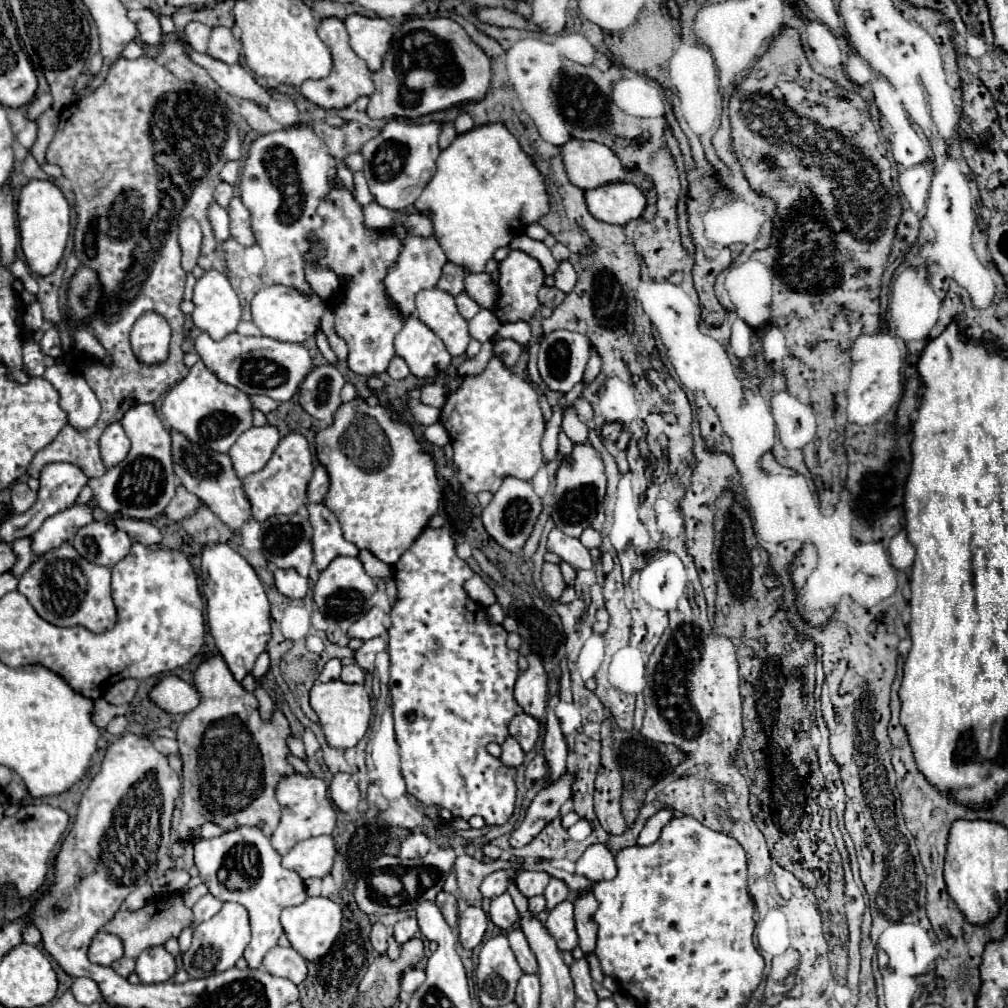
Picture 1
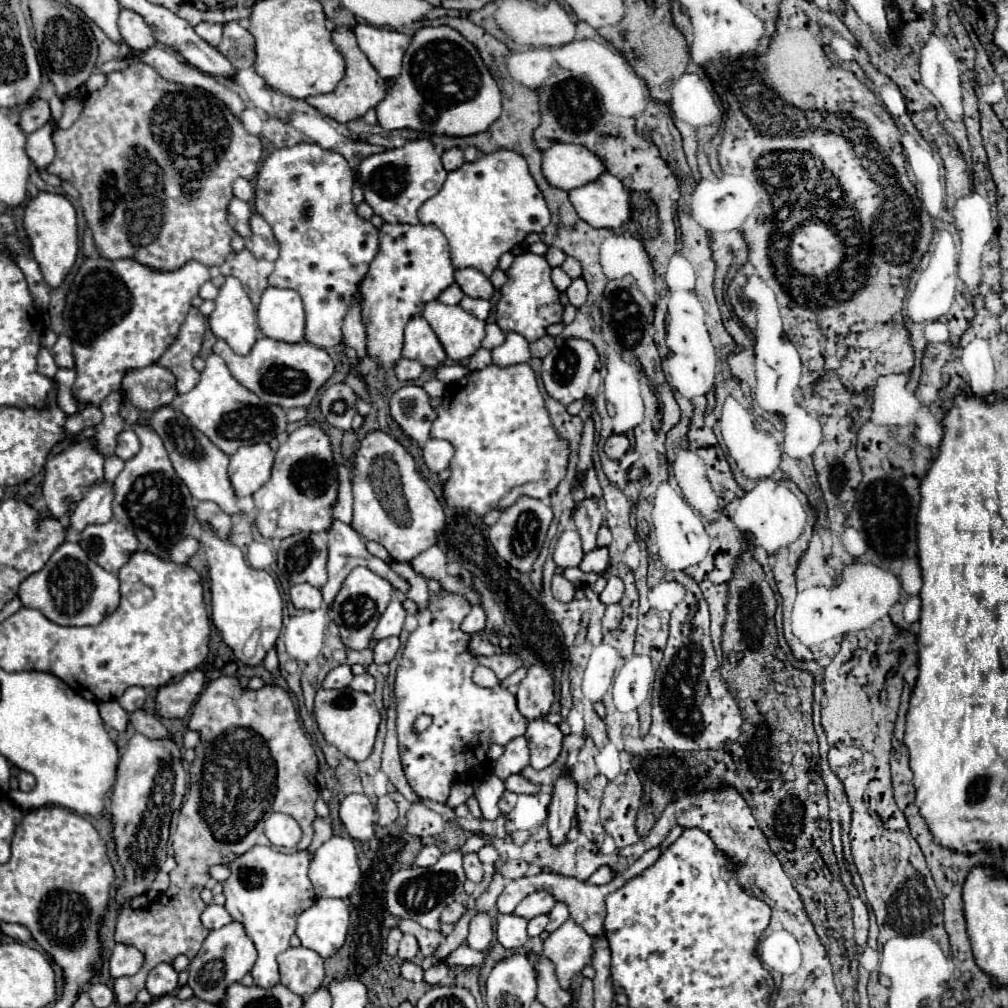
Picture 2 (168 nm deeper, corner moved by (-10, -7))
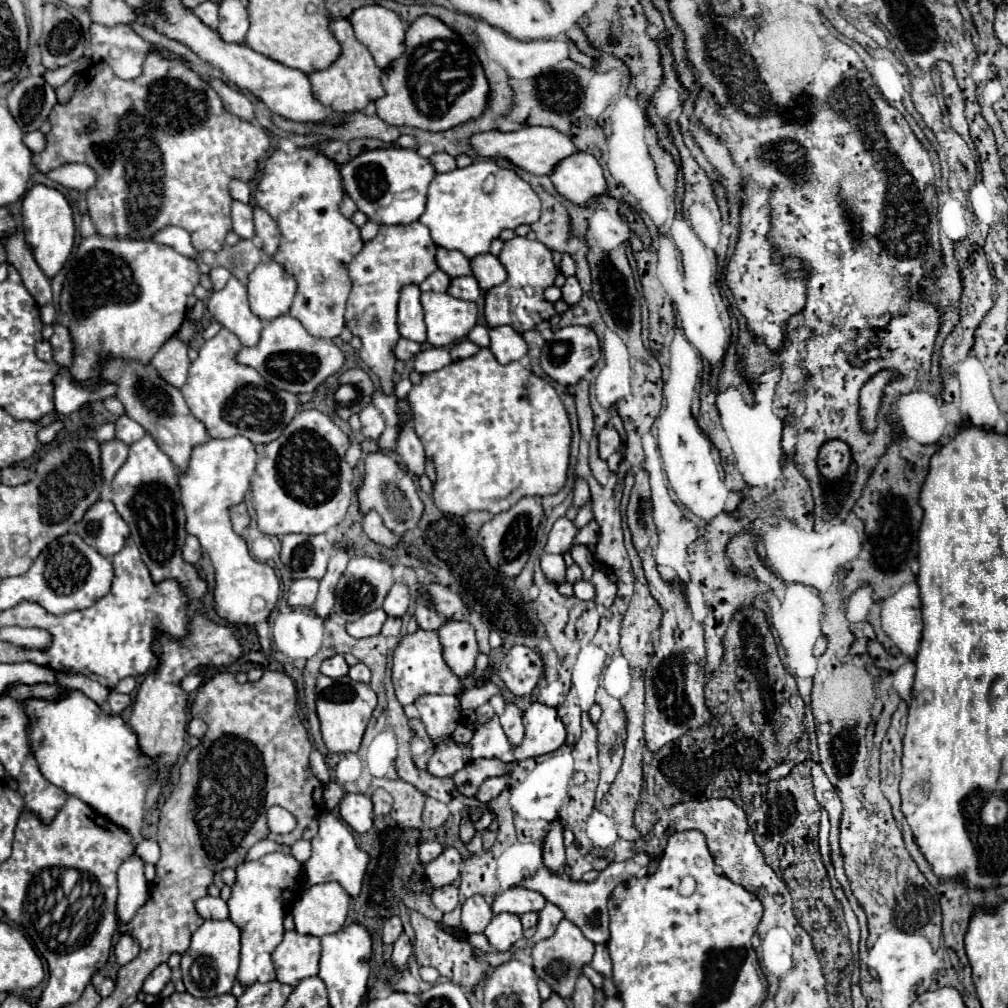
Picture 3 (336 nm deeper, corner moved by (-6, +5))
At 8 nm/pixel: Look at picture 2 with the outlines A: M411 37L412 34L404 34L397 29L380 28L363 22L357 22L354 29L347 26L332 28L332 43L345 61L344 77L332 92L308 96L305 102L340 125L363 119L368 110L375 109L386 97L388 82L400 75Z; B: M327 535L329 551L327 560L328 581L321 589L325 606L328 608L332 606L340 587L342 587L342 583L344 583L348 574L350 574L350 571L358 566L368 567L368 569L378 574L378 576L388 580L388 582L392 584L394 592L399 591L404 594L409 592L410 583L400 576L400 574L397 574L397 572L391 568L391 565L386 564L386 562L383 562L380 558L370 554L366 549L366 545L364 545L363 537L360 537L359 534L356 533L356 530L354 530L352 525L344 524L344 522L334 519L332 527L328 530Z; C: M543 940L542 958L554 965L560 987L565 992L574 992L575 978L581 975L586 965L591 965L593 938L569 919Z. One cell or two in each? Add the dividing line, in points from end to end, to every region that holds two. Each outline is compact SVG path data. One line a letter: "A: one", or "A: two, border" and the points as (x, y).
A: two, border (353, 29), (358, 47), (387, 82)
B: one
C: one

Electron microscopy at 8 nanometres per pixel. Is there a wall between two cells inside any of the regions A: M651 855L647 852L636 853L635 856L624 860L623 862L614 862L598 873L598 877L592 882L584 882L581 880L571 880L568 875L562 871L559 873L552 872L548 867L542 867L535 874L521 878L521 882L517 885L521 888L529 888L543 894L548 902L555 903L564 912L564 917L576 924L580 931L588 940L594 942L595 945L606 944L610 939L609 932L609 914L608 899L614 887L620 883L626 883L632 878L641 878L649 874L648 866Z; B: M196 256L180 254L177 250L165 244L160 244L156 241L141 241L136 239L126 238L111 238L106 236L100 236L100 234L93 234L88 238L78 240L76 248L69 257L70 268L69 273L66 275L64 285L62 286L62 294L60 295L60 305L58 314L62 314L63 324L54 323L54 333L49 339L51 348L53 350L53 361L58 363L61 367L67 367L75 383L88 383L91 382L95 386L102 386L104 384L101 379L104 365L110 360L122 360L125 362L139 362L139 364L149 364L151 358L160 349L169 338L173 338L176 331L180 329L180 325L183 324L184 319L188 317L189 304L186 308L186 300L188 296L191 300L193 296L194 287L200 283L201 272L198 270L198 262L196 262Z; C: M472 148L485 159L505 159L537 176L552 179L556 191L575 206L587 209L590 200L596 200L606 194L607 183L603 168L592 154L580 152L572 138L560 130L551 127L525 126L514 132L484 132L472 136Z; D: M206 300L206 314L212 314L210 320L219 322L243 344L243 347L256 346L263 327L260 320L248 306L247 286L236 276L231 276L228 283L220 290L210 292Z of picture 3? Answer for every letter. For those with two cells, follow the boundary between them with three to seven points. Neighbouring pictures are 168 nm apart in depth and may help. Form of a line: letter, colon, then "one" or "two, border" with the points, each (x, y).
A: one
B: two, border (65, 324), (73, 346), (73, 355), (68, 367)
C: two, border (579, 151), (566, 157), (551, 172), (550, 176)
D: one

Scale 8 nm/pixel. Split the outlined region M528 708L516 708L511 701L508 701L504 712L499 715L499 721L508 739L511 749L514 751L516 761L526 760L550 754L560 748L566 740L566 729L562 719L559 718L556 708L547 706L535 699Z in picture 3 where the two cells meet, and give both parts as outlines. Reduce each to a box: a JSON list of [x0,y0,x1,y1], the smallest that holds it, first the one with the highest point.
[[513,699,566,761],[499,701,525,749]]

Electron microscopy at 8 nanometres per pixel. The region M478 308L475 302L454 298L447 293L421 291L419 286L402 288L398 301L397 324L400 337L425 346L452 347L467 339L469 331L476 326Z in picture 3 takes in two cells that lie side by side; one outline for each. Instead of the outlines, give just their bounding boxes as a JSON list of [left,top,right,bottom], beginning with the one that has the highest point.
[[397,285,427,346],[421,291,478,347]]

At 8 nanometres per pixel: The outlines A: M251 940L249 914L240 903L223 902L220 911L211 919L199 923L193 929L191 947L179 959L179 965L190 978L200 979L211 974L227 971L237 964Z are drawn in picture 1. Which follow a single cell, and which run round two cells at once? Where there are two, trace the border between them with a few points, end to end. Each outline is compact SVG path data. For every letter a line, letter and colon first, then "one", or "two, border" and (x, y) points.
A: one

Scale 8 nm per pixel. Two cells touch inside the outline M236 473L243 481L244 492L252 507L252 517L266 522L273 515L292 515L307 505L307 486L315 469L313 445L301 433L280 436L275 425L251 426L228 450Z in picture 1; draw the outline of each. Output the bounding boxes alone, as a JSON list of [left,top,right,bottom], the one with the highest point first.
[[228,425,280,479],[242,432,315,522]]

